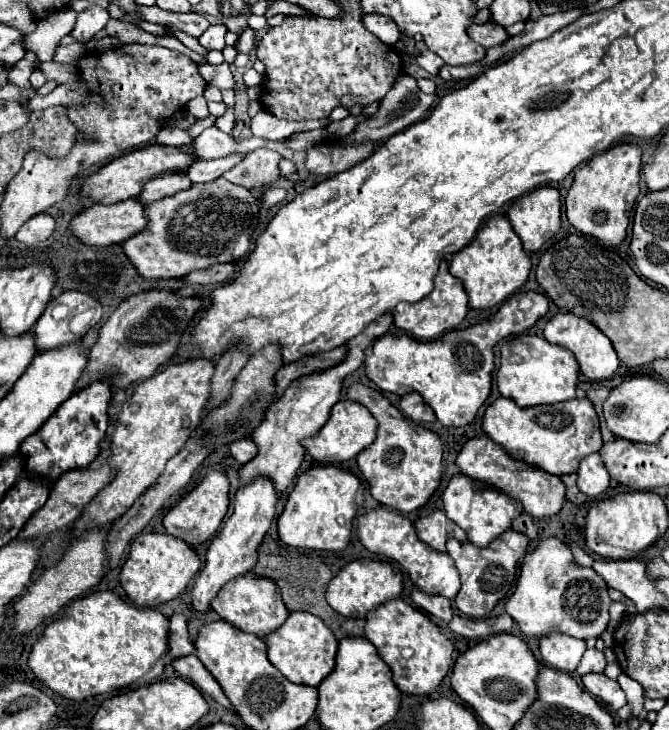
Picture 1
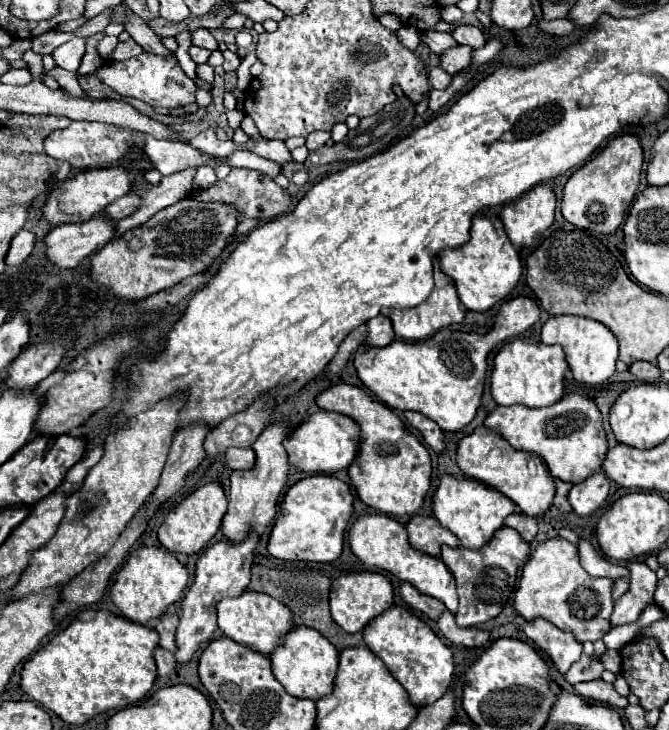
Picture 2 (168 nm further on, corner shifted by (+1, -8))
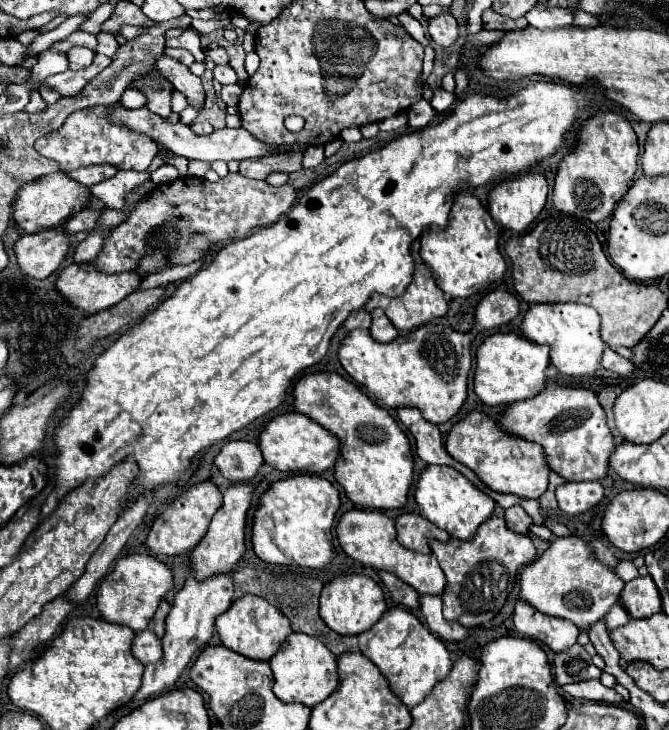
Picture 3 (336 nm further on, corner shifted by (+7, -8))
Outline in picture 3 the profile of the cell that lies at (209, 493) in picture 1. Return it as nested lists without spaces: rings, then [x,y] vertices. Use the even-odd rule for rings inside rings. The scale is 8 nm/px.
[[[202,481],[194,487],[190,487],[178,499],[174,499],[174,503],[168,505],[160,517],[156,517],[156,521],[152,523],[152,529],[148,533],[148,539],[146,539],[148,547],[156,555],[160,555],[160,553],[162,555],[180,555],[180,553],[192,551],[196,547],[196,543],[202,541],[202,537],[206,535],[208,523],[210,523],[212,515],[220,509],[220,505],[222,505],[222,493],[218,491],[218,487],[212,481]]]

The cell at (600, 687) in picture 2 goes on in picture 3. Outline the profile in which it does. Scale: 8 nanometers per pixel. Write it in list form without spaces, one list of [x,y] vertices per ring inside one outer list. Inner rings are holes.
[[[590,679],[590,681],[580,681],[562,687],[564,693],[576,699],[586,699],[586,701],[598,701],[598,703],[610,703],[610,705],[620,705],[622,697],[614,691],[608,689],[600,683],[600,679]]]

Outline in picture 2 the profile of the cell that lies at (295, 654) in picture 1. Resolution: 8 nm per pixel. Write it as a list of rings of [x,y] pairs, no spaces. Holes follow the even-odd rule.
[[[292,627],[284,641],[270,655],[270,661],[274,677],[292,697],[318,701],[334,689],[334,677],[338,673],[338,651],[316,629]]]

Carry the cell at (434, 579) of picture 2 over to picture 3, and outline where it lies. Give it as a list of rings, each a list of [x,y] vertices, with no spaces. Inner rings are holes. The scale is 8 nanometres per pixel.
[[[352,509],[344,513],[336,525],[336,535],[340,541],[340,547],[348,557],[362,565],[370,565],[378,571],[390,571],[392,575],[398,575],[404,583],[412,585],[420,595],[442,595],[446,587],[446,575],[440,569],[434,555],[422,555],[414,553],[406,547],[402,547],[396,541],[396,529],[394,521],[384,515],[382,511],[370,511],[370,509]]]

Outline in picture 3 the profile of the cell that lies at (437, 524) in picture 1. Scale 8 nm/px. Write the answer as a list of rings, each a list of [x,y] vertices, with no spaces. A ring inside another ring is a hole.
[[[402,513],[396,519],[396,531],[398,531],[398,543],[410,551],[416,553],[430,553],[430,539],[438,541],[448,541],[450,535],[424,519],[422,515],[416,513]]]

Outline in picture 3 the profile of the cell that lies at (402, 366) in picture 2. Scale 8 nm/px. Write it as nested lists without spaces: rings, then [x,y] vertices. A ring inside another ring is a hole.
[[[492,291],[488,293],[476,307],[476,325],[472,327],[470,333],[458,333],[450,327],[444,327],[444,325],[436,325],[436,323],[428,323],[428,325],[422,325],[418,327],[416,331],[412,333],[402,333],[398,335],[394,341],[390,343],[378,343],[370,337],[368,331],[352,331],[340,351],[338,351],[338,359],[342,363],[342,367],[346,369],[346,373],[360,385],[364,385],[382,405],[386,407],[416,407],[422,411],[422,417],[434,425],[440,425],[440,423],[446,423],[450,421],[454,415],[458,415],[458,411],[462,409],[466,397],[468,397],[468,373],[470,373],[470,367],[472,367],[472,359],[470,359],[470,345],[472,341],[482,333],[482,331],[488,331],[488,329],[494,329],[494,327],[500,327],[500,325],[506,325],[510,323],[514,317],[518,317],[520,313],[520,301],[508,293],[508,291]]]

